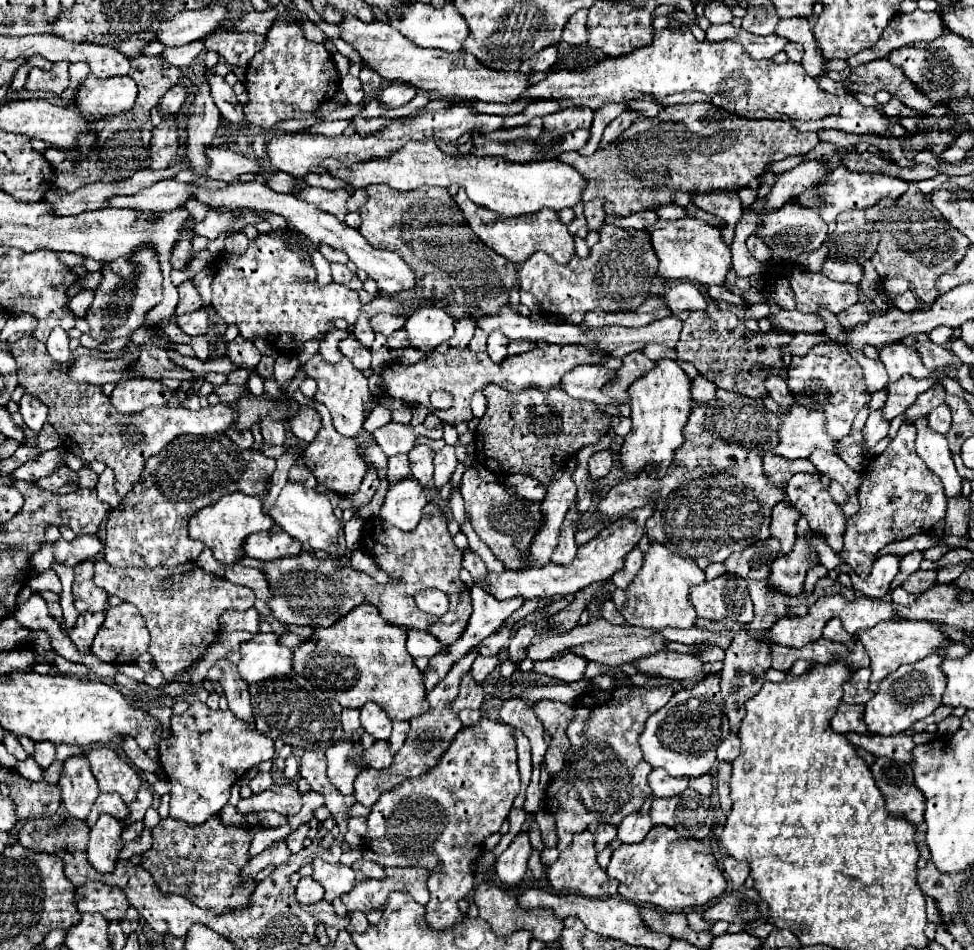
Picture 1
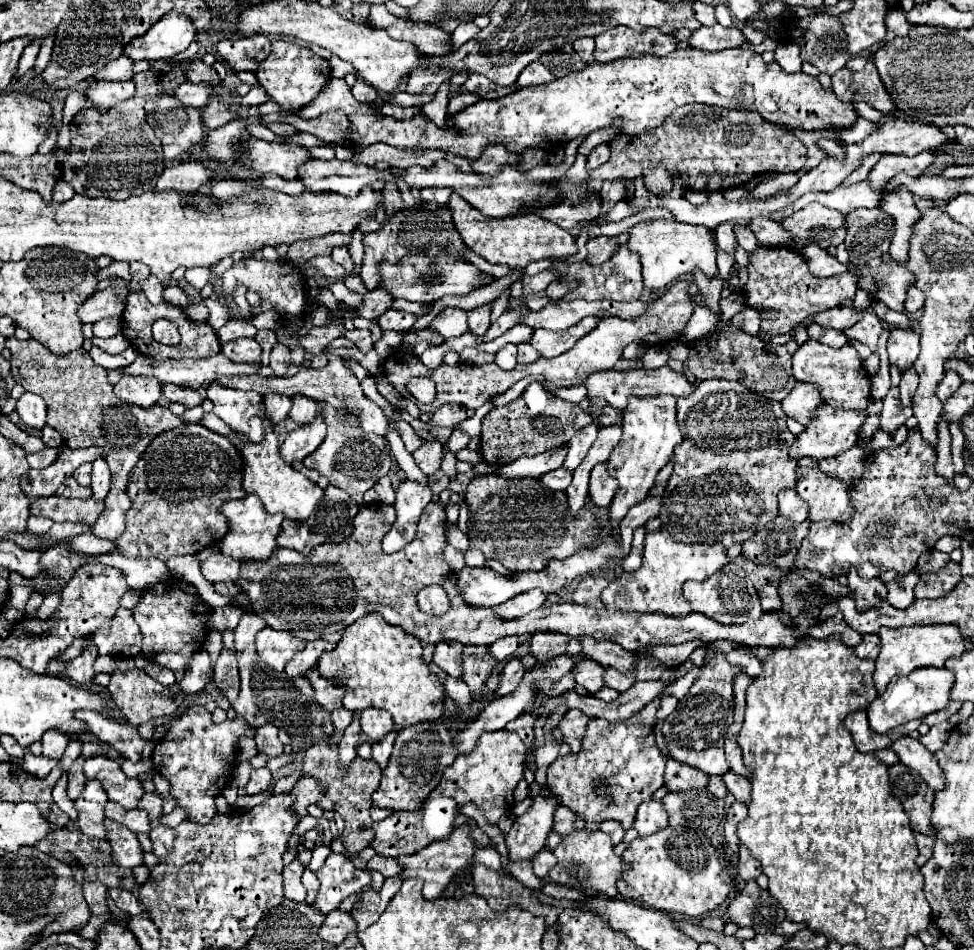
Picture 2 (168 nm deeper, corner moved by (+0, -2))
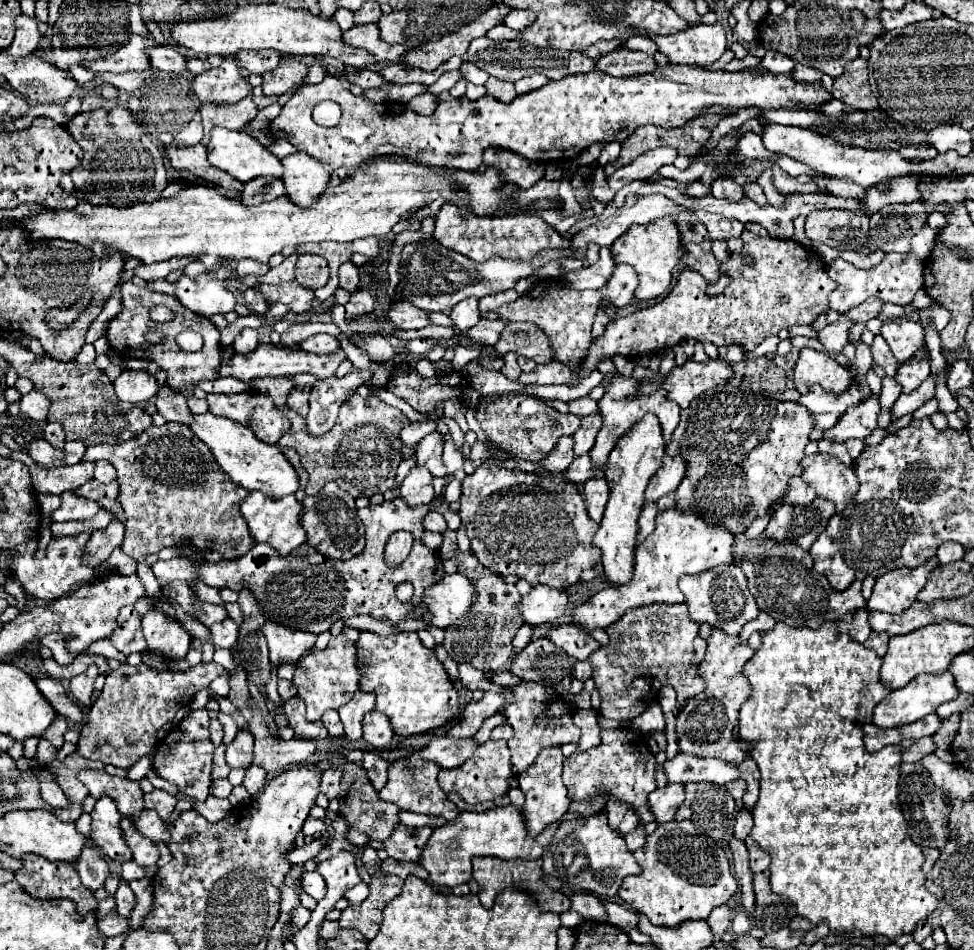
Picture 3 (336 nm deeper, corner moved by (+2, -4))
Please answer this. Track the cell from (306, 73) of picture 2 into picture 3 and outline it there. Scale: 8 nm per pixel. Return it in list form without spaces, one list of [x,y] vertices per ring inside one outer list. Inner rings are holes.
[[[282,55],[280,59],[280,67],[276,67],[276,71],[268,71],[262,75],[262,91],[268,97],[274,95],[284,95],[288,91],[292,91],[294,87],[298,87],[308,75],[308,67],[298,61],[296,57],[288,57]]]

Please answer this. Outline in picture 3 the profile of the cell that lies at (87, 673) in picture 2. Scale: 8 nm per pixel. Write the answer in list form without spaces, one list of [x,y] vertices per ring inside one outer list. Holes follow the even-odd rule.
[[[92,663],[84,673],[74,677],[70,681],[70,693],[74,695],[76,701],[80,701],[84,707],[90,705],[90,695],[94,691],[94,679],[98,677],[98,667]]]

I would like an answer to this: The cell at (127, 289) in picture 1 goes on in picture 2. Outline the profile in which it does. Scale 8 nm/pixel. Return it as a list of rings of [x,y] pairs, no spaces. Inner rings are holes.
[[[150,275],[150,279],[142,283],[142,291],[146,293],[146,297],[148,297],[150,303],[162,303],[162,301],[164,301],[164,299],[162,299],[164,287],[162,287],[162,283],[160,283],[154,275]]]

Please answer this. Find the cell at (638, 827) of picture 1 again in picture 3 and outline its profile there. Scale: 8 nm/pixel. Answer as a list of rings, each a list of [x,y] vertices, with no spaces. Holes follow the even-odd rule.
[[[668,785],[664,789],[656,789],[648,795],[648,805],[650,805],[654,821],[658,825],[672,821],[676,809],[682,805],[682,801],[684,801],[682,785]]]

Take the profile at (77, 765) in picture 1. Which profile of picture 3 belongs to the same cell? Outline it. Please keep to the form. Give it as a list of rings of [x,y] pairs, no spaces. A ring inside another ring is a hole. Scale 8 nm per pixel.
[[[102,795],[96,801],[90,817],[92,817],[92,829],[88,835],[90,841],[96,843],[102,849],[102,853],[114,861],[120,861],[120,863],[130,861],[132,853],[122,839],[122,831],[118,825],[122,815],[118,813],[116,803],[108,795]]]

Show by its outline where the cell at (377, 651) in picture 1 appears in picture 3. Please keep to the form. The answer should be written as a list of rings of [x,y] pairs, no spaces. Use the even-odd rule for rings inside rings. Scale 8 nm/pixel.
[[[360,631],[356,643],[358,667],[362,671],[360,689],[376,695],[376,711],[390,717],[394,733],[414,735],[442,727],[458,715],[458,693],[442,669],[436,653],[426,649],[416,633],[394,633],[380,637],[372,631]]]

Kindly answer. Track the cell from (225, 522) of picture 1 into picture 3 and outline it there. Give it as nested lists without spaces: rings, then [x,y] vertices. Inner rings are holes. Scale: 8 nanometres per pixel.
[[[252,491],[240,503],[240,515],[248,523],[252,539],[256,543],[268,543],[280,555],[288,555],[294,547],[298,547],[298,545],[302,545],[306,541],[306,531],[298,523],[300,513],[302,513],[302,503],[294,495],[286,495],[282,499],[270,499],[260,491]]]

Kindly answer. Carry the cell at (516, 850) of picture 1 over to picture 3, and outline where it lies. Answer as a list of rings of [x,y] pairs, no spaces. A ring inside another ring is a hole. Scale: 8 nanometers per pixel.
[[[552,747],[552,749],[544,749],[538,759],[532,763],[532,767],[528,767],[528,771],[518,775],[520,781],[520,789],[526,793],[526,801],[522,805],[522,815],[524,815],[524,823],[526,823],[526,831],[530,837],[540,835],[550,823],[560,821],[562,815],[568,811],[570,799],[566,795],[566,787],[560,779],[562,775],[562,751],[560,747]]]

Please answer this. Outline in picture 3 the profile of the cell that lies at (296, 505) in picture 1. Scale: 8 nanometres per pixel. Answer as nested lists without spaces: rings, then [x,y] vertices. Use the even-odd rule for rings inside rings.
[[[210,411],[204,415],[194,415],[194,423],[190,427],[200,439],[204,439],[204,443],[216,455],[216,461],[220,463],[222,471],[228,473],[228,477],[236,485],[248,491],[262,491],[270,499],[280,499],[298,491],[298,475],[284,457],[284,453],[276,445],[266,445],[258,441],[248,427],[234,423],[226,417],[216,417]]]

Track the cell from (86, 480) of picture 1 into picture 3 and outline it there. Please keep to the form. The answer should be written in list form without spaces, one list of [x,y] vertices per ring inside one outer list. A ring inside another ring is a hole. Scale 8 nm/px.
[[[11,451],[11,459],[24,461],[30,467],[34,487],[42,493],[62,495],[64,491],[74,491],[86,481],[90,481],[94,473],[94,463],[78,463],[72,467],[56,467],[56,469],[48,467],[40,471],[26,453]]]

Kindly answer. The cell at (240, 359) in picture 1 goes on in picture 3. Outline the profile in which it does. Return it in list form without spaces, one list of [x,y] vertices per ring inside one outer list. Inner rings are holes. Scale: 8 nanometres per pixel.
[[[244,329],[242,333],[236,335],[234,343],[230,345],[234,355],[248,355],[258,347],[258,333],[254,329]]]

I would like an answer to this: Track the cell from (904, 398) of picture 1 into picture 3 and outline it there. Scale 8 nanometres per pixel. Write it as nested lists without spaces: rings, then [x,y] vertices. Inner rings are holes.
[[[910,359],[908,363],[902,363],[896,375],[896,381],[902,385],[902,393],[914,391],[928,375],[930,375],[930,359]]]

